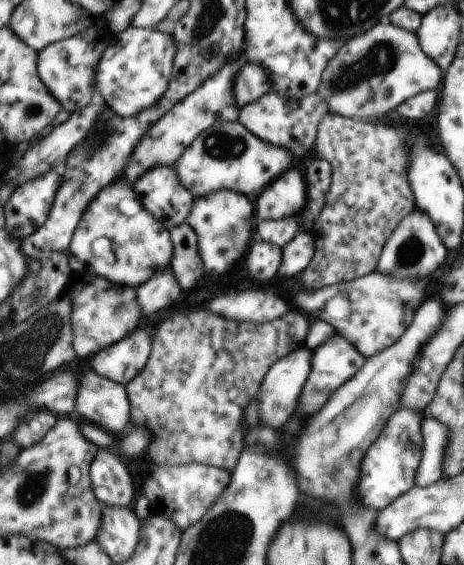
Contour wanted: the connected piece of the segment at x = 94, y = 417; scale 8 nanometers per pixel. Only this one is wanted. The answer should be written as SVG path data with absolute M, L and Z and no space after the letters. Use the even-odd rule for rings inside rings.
M86 371L86 375L82 375L76 411L80 417L98 423L112 433L124 433L130 423L130 403L126 389L96 375L94 371Z

